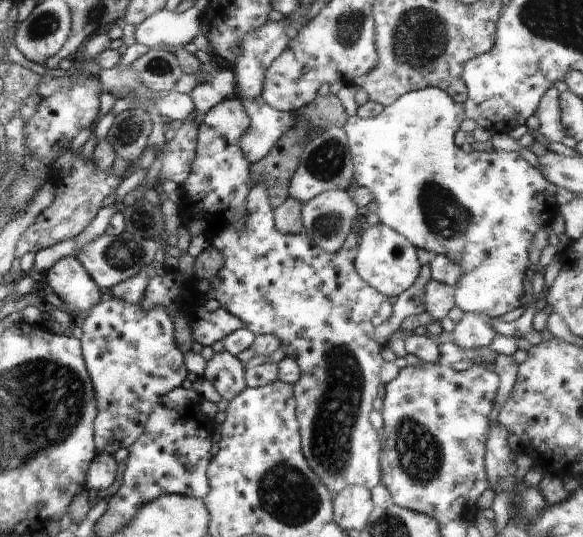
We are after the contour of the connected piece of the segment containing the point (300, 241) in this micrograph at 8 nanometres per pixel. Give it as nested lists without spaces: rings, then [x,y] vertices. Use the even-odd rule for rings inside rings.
[[[258,182],[256,186],[251,188],[246,201],[248,216],[246,216],[246,226],[242,226],[242,230],[234,230],[230,226],[227,229],[223,228],[211,232],[211,245],[222,252],[224,262],[222,262],[222,268],[218,270],[218,274],[214,276],[216,279],[213,281],[210,280],[208,285],[216,291],[215,300],[220,302],[224,310],[230,312],[230,314],[234,314],[236,318],[240,318],[242,324],[244,324],[244,328],[250,330],[255,336],[274,334],[280,340],[284,354],[292,354],[293,360],[300,366],[300,380],[298,380],[297,384],[294,384],[293,392],[296,402],[296,418],[298,420],[301,438],[301,450],[310,469],[320,478],[320,482],[328,488],[331,498],[334,499],[334,496],[338,492],[342,492],[350,484],[364,484],[368,490],[372,491],[380,483],[381,475],[379,464],[380,446],[377,440],[376,430],[370,422],[370,413],[373,411],[373,402],[378,395],[378,387],[382,383],[380,382],[379,372],[384,360],[381,356],[382,347],[375,340],[374,327],[371,321],[374,316],[378,315],[381,303],[386,298],[376,292],[374,288],[370,288],[362,278],[359,278],[358,272],[356,271],[355,257],[358,251],[360,235],[350,232],[344,246],[336,254],[328,254],[320,246],[316,246],[305,233],[284,234],[284,232],[278,232],[276,230],[273,209],[270,206],[270,202],[268,202],[266,186],[262,182]]]

